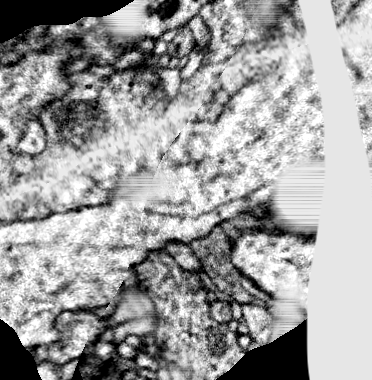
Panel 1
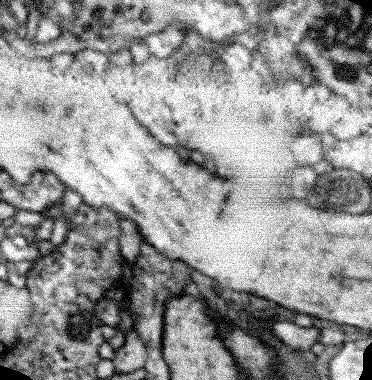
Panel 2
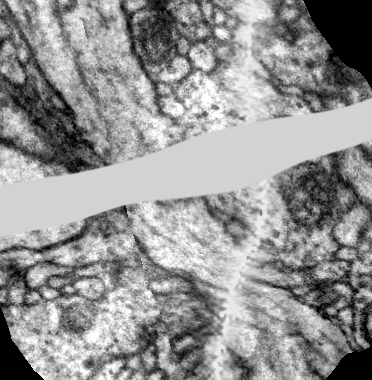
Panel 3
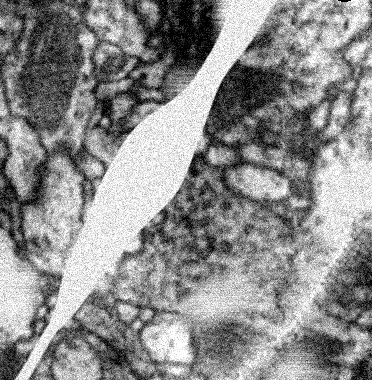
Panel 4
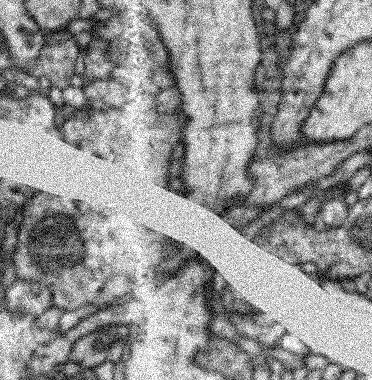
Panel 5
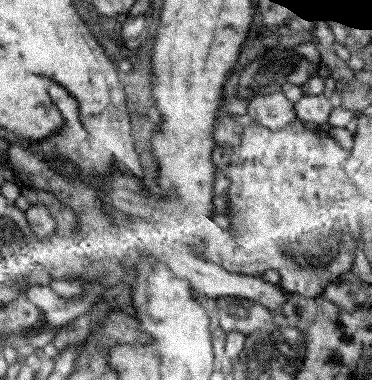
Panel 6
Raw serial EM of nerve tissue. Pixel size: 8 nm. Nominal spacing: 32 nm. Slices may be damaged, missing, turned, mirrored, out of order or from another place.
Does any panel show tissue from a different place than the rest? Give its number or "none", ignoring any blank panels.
4

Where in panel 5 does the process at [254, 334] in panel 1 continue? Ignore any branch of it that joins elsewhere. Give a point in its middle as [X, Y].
[354, 163]

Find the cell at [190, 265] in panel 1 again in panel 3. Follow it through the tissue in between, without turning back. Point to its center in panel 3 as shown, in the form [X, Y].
[171, 285]

